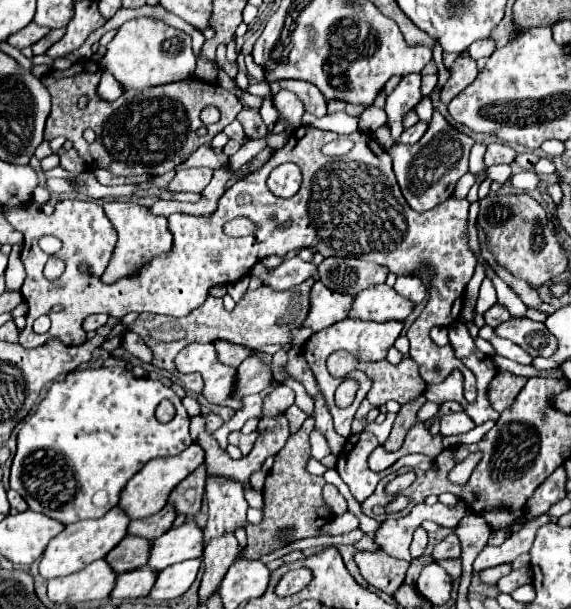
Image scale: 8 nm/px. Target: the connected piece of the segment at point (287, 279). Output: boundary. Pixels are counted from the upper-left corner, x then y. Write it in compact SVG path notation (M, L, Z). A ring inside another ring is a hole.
M291 258L277 268L267 268L263 262L257 262L251 270L251 276L259 278L265 286L269 286L277 292L285 292L285 290L301 284L311 274L317 280L317 266L311 262L303 262L301 258Z

